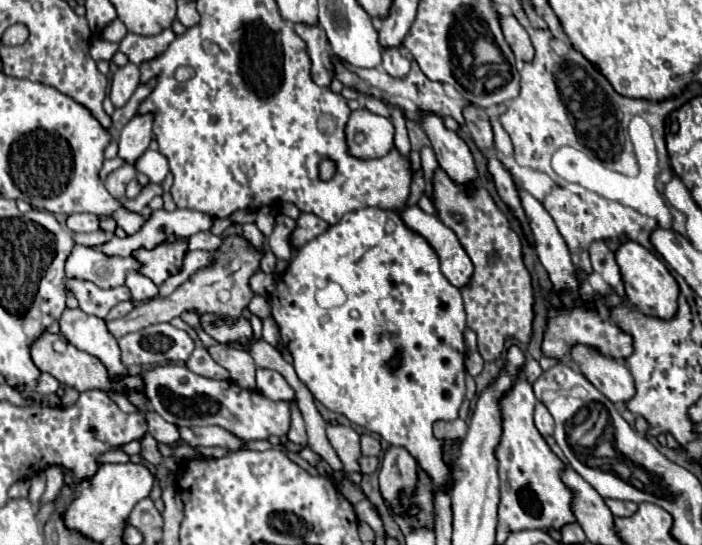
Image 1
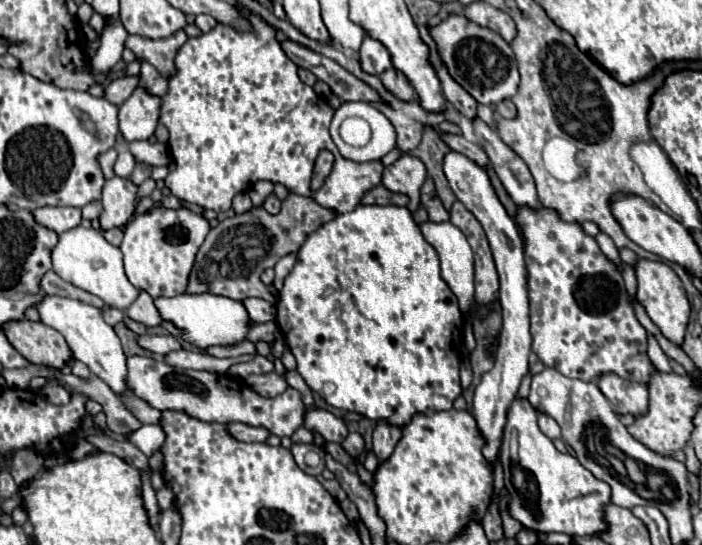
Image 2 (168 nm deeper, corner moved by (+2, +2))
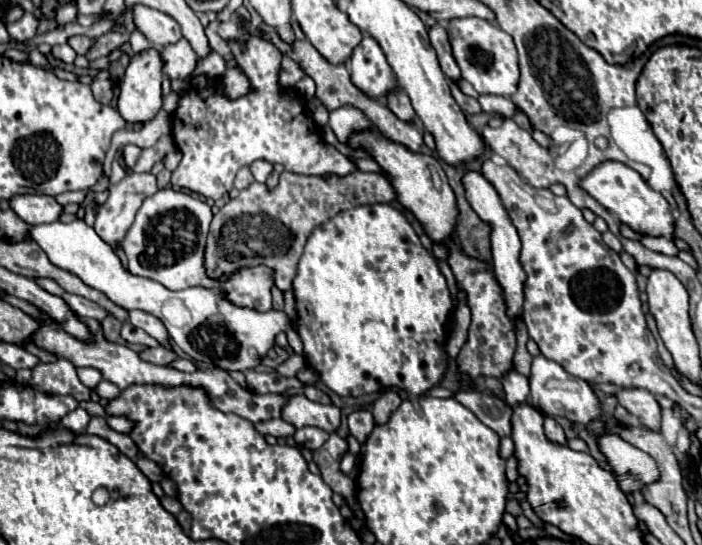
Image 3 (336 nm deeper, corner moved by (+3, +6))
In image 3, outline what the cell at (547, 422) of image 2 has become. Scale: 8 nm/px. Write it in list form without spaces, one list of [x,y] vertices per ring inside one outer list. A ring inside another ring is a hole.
[[[545,418],[545,436],[549,442],[555,442],[555,444],[567,444],[567,438],[563,434],[563,428],[551,420],[551,418]]]

